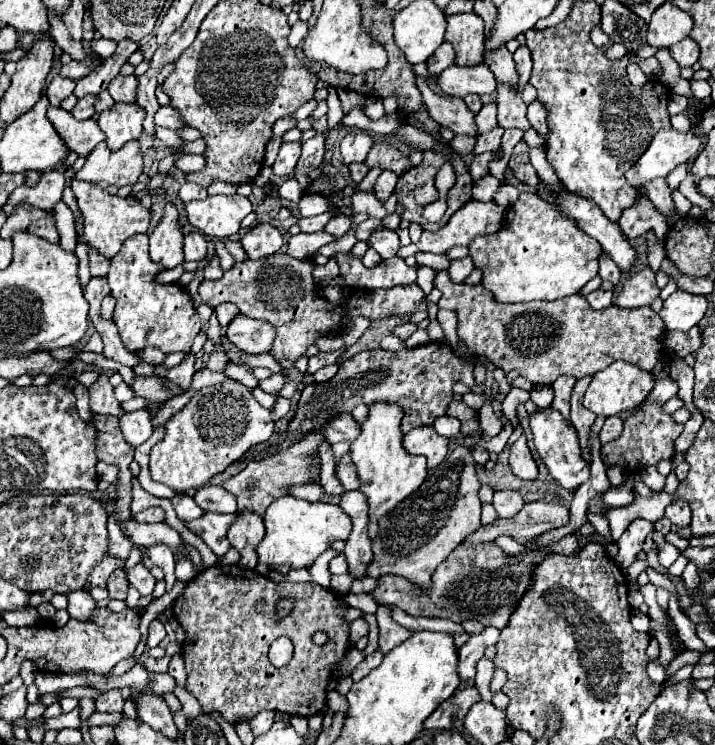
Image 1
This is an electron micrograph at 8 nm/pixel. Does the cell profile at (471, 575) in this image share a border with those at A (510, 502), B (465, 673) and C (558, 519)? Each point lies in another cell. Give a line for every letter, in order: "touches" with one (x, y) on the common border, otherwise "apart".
A: apart
B: touches (493, 627)
C: touches (479, 542)

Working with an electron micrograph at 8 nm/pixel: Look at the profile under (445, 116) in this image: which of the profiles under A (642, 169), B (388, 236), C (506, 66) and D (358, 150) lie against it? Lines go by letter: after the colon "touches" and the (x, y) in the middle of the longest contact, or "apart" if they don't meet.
A: apart
B: apart
C: apart
D: apart

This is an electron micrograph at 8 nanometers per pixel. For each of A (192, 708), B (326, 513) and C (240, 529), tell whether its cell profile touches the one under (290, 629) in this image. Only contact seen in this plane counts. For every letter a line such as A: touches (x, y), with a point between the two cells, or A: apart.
A: touches (196, 698)
B: touches (260, 573)
C: touches (246, 567)

